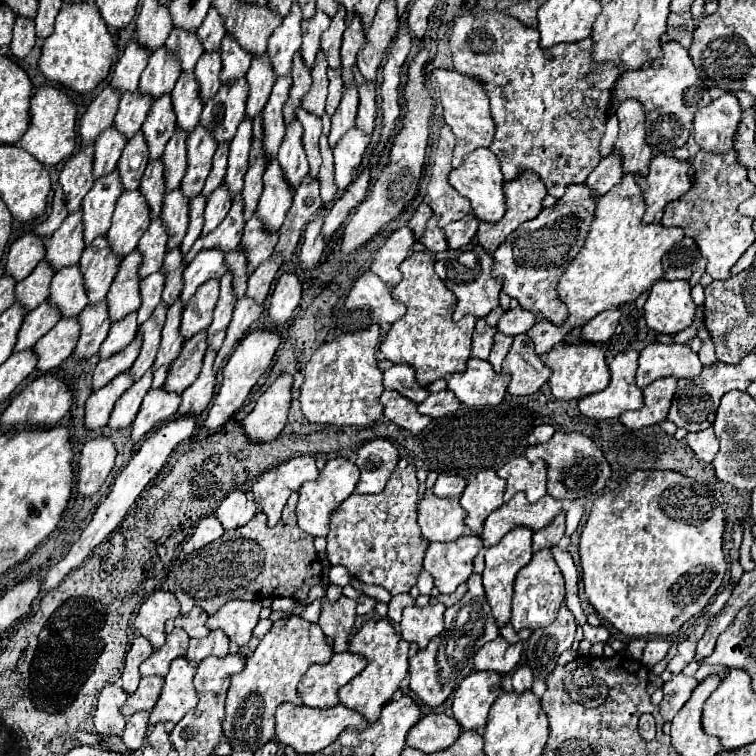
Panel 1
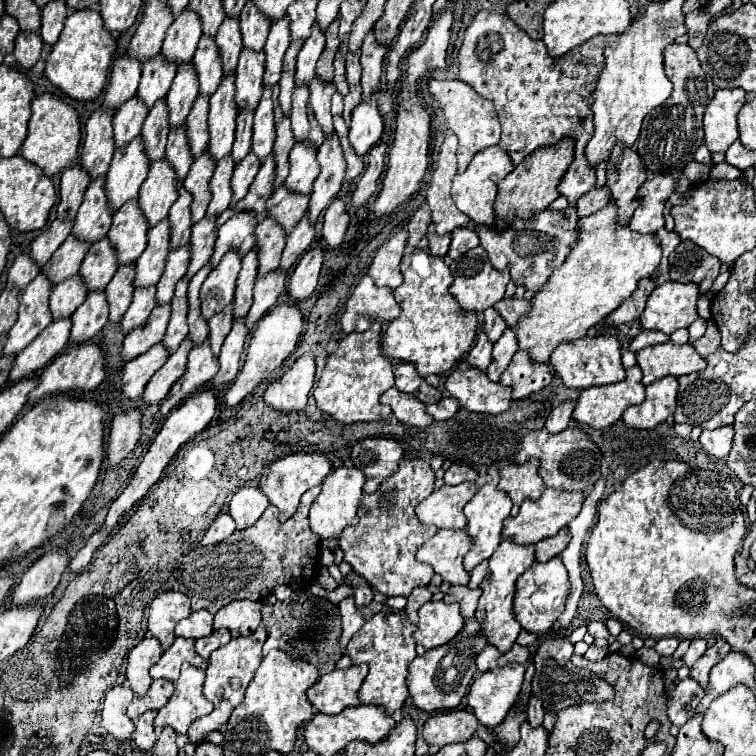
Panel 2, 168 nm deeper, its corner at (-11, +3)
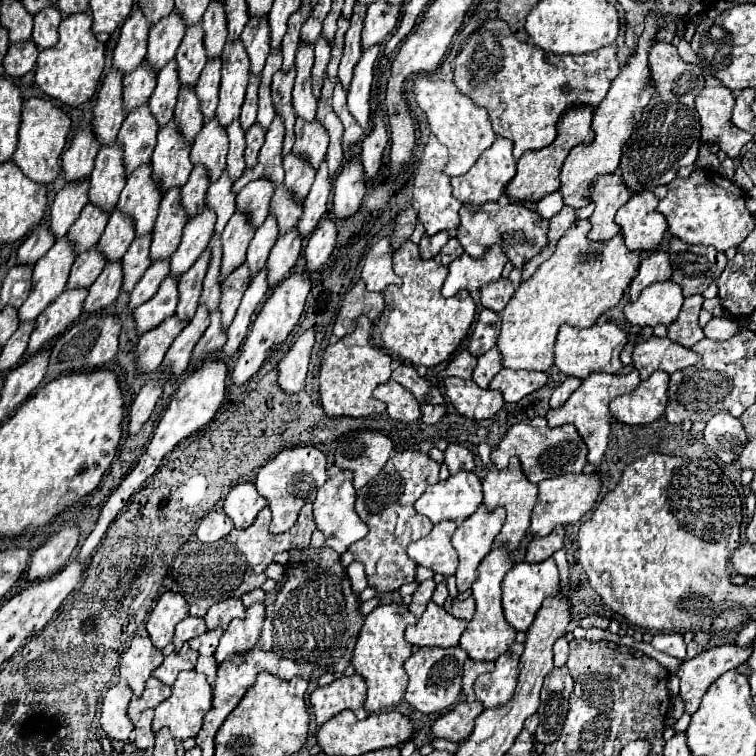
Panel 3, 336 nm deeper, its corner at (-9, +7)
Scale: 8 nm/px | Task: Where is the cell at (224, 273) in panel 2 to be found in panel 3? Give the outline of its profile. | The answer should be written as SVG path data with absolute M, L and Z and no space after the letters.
M234 213L222 233L222 265L220 265L220 277L218 277L220 283L236 267L244 263L246 249L252 237L254 237L254 229L246 225L246 217L242 217L242 213Z

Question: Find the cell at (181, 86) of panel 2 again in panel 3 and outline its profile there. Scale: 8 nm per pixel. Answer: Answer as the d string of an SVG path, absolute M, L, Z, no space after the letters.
M194 25L194 29L188 29L178 53L176 53L176 63L178 63L178 77L182 87L192 87L196 85L204 65L206 65L206 51L202 49L202 29Z

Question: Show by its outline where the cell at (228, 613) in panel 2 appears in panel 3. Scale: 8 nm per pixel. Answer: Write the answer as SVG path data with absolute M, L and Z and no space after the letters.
M224 599L208 609L204 621L208 629L216 629L216 627L226 629L232 619L244 619L244 617L246 617L246 607L242 605L240 599Z

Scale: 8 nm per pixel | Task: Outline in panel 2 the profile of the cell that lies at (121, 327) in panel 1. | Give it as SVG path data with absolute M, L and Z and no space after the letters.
M150 285L144 289L134 289L134 299L122 317L122 331L128 333L134 327L144 325L152 313L154 305L156 305L156 285Z

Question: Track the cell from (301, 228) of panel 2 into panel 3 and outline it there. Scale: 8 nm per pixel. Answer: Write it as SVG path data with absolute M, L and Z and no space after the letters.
M324 161L320 165L320 169L316 171L316 181L314 181L308 197L302 203L302 217L300 217L300 221L296 225L296 229L298 229L298 233L300 233L302 239L308 237L316 229L318 221L326 213L328 195L332 191L332 185L330 183L332 181L330 181L330 175L326 173L326 161Z

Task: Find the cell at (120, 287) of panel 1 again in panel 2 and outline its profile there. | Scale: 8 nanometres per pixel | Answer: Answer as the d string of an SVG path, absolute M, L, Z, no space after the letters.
M168 219L160 221L160 225L150 227L148 231L148 247L136 261L136 287L156 285L160 281L164 265L168 257Z

